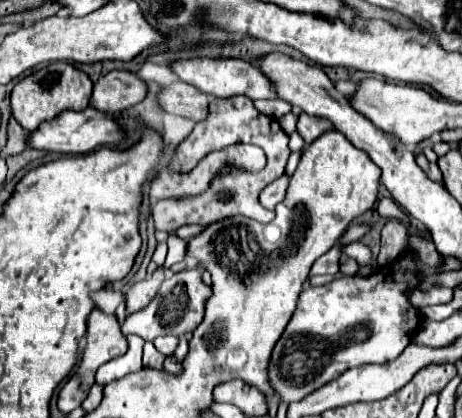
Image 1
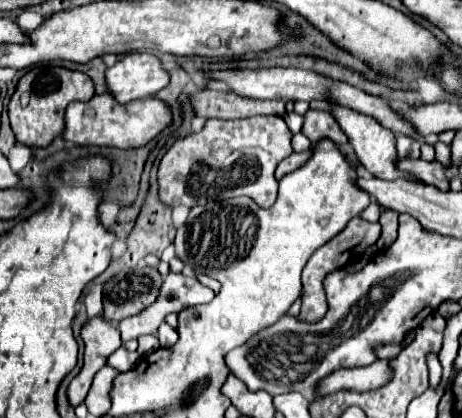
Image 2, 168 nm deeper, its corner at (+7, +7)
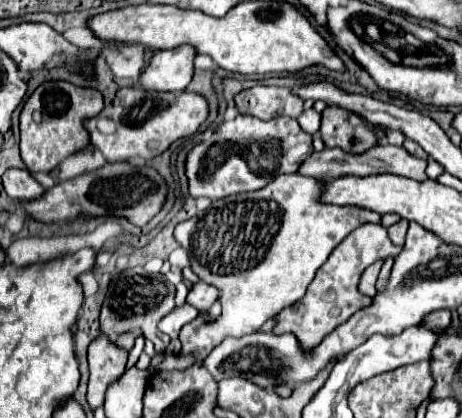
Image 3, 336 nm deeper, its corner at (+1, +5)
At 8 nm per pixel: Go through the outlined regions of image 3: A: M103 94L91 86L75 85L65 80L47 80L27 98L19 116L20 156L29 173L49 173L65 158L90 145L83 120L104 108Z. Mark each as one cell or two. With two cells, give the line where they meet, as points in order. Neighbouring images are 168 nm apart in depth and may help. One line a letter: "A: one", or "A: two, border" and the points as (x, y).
A: one

